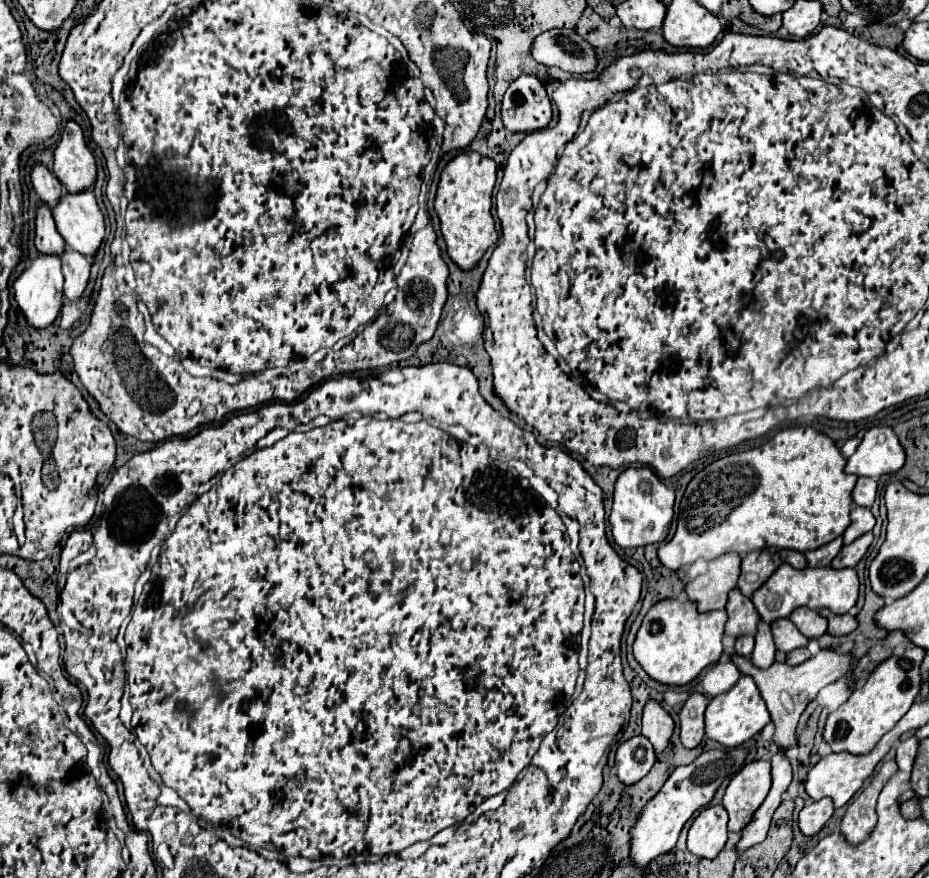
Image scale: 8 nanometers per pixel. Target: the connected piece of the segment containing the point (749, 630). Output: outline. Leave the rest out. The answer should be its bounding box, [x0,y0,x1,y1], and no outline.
[725,587,761,639]

